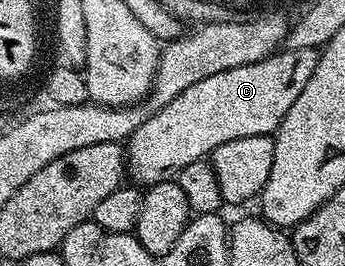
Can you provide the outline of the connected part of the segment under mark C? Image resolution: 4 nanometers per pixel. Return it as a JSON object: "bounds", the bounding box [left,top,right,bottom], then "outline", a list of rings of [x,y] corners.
{"bounds":[125,48,318,187],"outline":[[[283,48],[277,53],[260,59],[256,63],[248,63],[244,67],[232,67],[228,71],[220,71],[220,75],[208,75],[208,79],[200,79],[200,83],[192,83],[188,91],[176,95],[172,103],[168,103],[160,111],[156,111],[125,142],[126,172],[131,182],[142,187],[149,187],[177,178],[188,163],[209,158],[216,147],[224,143],[232,143],[232,139],[248,139],[273,134],[278,124],[288,115],[292,103],[304,91],[304,83],[312,79],[312,71],[316,71],[318,49]]]}

